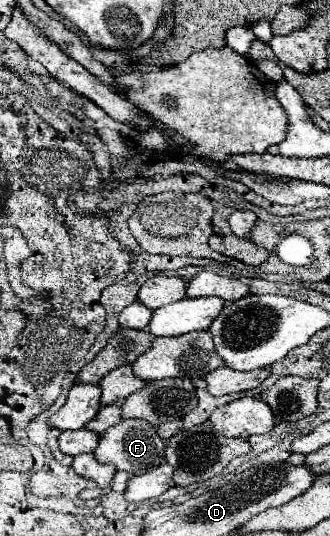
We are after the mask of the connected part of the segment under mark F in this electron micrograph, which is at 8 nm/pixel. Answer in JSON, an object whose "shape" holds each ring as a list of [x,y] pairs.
{"shape":[[[121,420],[119,424],[111,426],[107,432],[99,436],[99,446],[95,450],[97,460],[115,464],[117,470],[125,470],[129,474],[145,474],[157,464],[165,462],[165,442],[159,438],[155,428],[147,420]]]}

